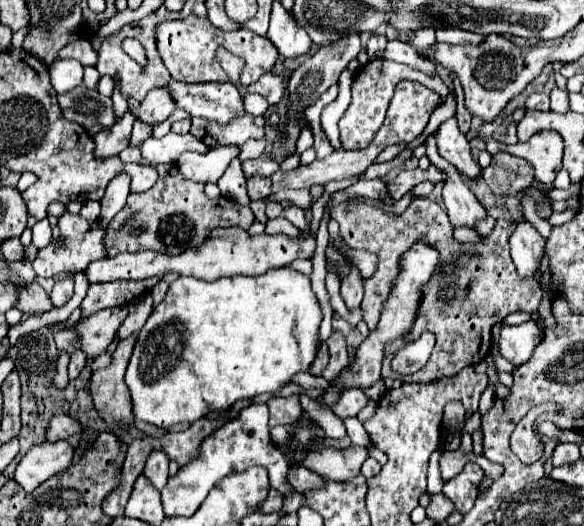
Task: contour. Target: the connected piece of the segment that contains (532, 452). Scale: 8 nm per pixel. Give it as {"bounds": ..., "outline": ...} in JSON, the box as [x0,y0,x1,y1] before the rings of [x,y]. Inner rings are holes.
{"bounds":[510,403,562,465],"outline":[[[556,403],[536,405],[536,407],[532,407],[532,409],[526,413],[526,417],[516,425],[516,429],[514,429],[514,433],[512,433],[512,439],[510,439],[512,451],[514,451],[514,453],[518,455],[518,459],[520,459],[522,463],[526,463],[526,465],[538,461],[538,459],[542,457],[542,453],[544,453],[544,443],[538,443],[538,437],[536,437],[534,431],[532,431],[532,423],[534,423],[534,419],[536,419],[538,415],[548,413],[548,411],[560,413],[562,409],[560,409],[560,405],[556,405]]]}

